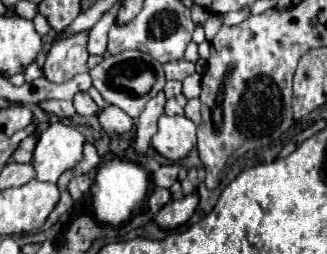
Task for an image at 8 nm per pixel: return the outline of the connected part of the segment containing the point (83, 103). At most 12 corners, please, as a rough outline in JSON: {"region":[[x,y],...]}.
{"region":[[78,92],[72,104],[80,116],[94,116],[96,104],[86,92]]}

